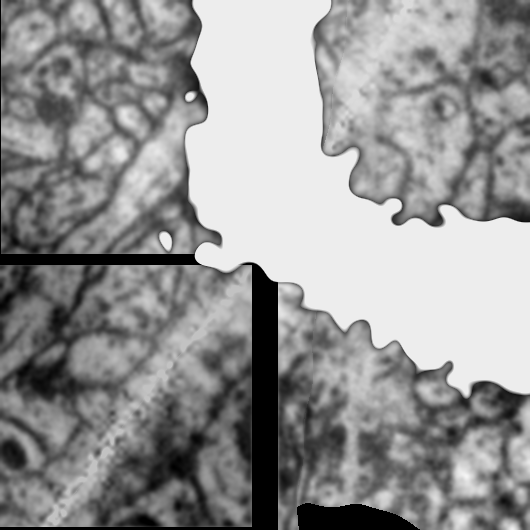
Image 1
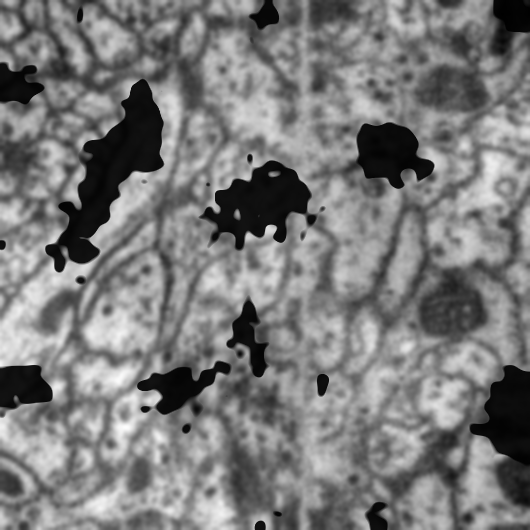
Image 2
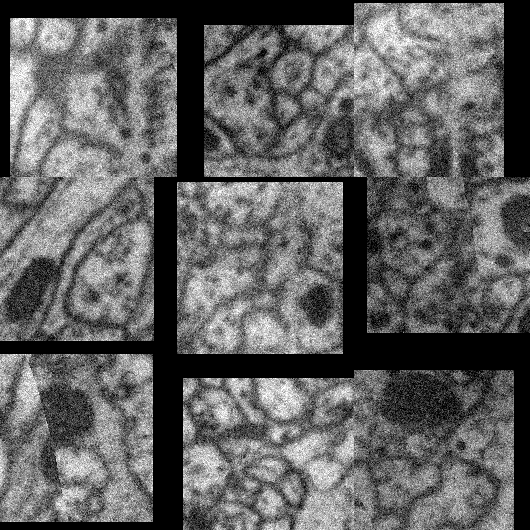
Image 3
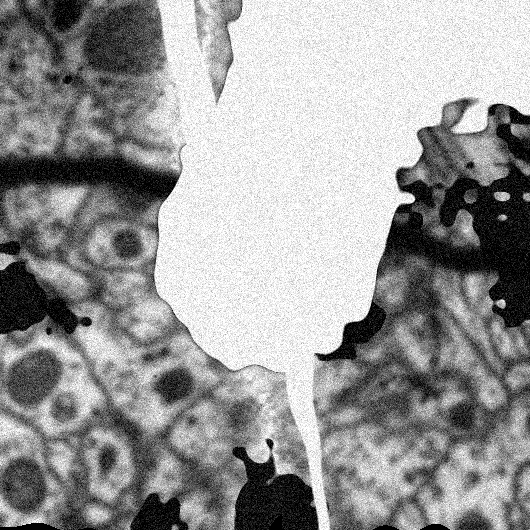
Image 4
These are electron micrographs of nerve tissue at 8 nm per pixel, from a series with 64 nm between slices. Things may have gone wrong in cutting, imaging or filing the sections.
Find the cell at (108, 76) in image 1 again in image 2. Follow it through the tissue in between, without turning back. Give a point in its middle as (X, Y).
(62, 90)

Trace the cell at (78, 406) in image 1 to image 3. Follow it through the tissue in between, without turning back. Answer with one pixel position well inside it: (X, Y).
(291, 74)

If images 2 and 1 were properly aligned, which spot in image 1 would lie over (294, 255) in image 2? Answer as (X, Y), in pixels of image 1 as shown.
(362, 167)

